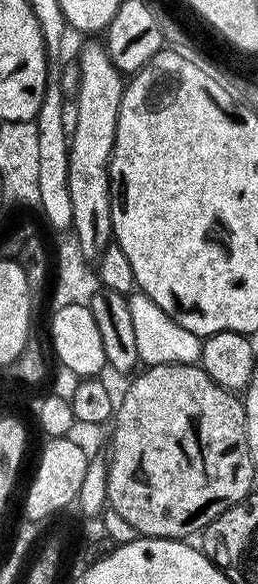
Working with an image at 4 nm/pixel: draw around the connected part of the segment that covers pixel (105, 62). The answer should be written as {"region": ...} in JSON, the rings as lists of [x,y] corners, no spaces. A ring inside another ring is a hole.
{"region":[[[86,42],[76,62],[79,67],[78,123],[68,140],[69,185],[74,218],[71,232],[77,238],[82,257],[86,261],[96,261],[113,239],[109,162],[113,156],[126,80],[102,44],[100,47],[97,43]]]}

